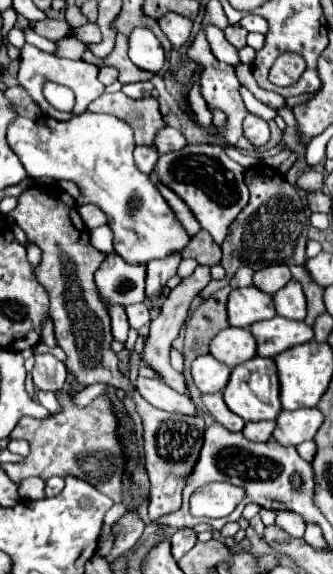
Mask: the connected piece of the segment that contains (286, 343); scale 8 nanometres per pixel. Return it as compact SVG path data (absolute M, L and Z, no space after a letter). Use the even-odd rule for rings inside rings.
M274 316L270 320L260 320L258 324L250 326L250 332L258 340L258 356L266 358L274 358L280 352L310 342L314 338L314 332L308 324L280 316Z

